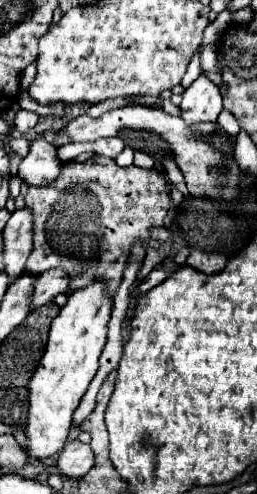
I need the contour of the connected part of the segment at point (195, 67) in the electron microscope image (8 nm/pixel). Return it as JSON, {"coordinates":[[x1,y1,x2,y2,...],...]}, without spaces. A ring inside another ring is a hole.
{"coordinates":[[199,52,193,56,193,60,189,62,189,68,187,68,187,74,183,76,183,80,181,80,181,86,183,88,189,88,195,80,197,80,197,76,201,74,201,64,199,64]]}

